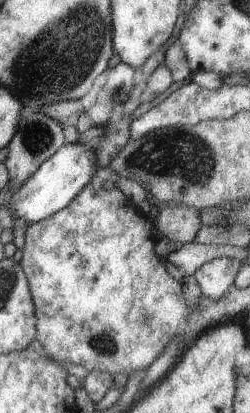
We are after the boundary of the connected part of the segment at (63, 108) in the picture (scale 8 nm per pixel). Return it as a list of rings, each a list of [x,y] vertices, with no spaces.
[[[94,90],[80,99],[45,104],[40,112],[45,114],[47,118],[52,118],[55,122],[60,122],[64,127],[75,127],[77,120],[81,118],[81,114],[85,114],[85,110],[89,110],[95,104],[95,99],[96,94]]]

